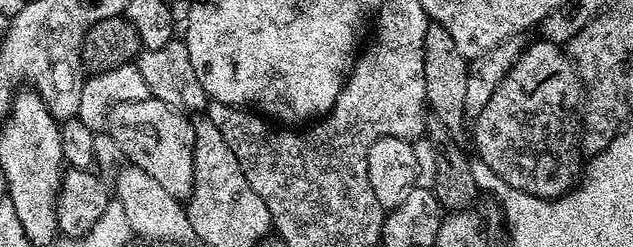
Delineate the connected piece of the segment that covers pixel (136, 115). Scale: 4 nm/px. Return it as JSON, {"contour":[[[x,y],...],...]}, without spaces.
{"contour":[[[148,95],[136,101],[118,101],[107,112],[105,126],[111,141],[130,164],[150,175],[169,195],[186,202],[193,191],[193,147],[195,126],[192,118],[182,117],[178,108]]]}

